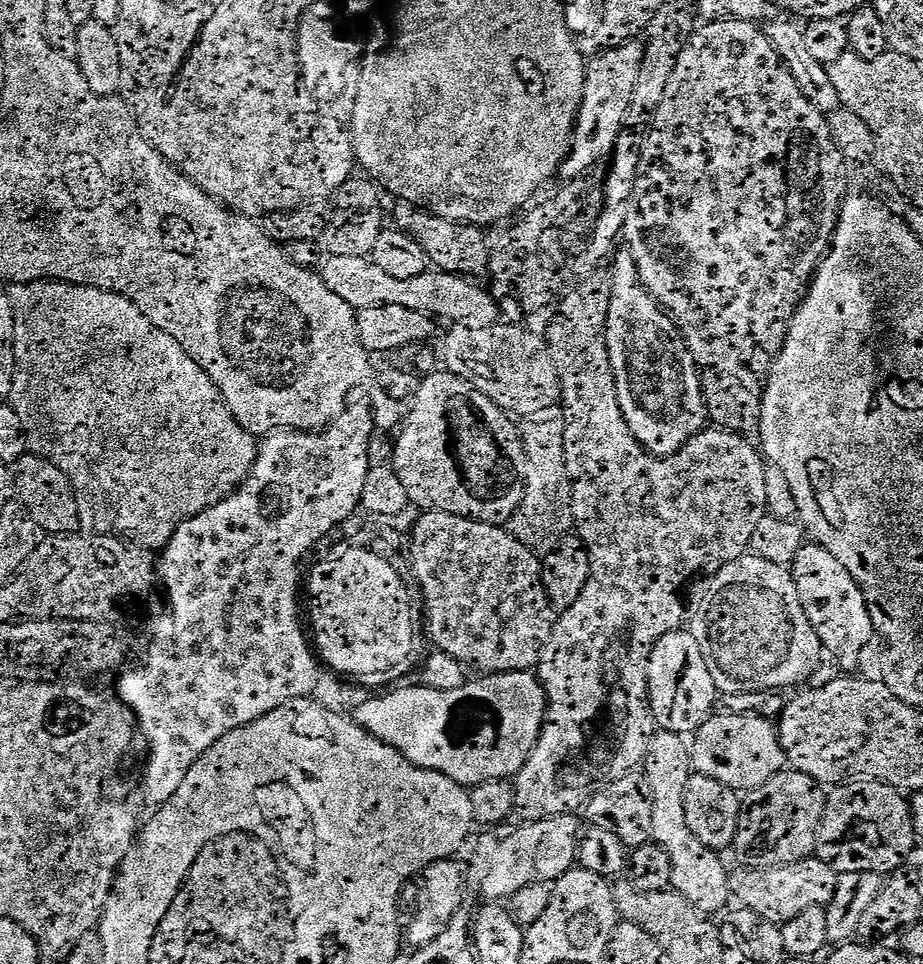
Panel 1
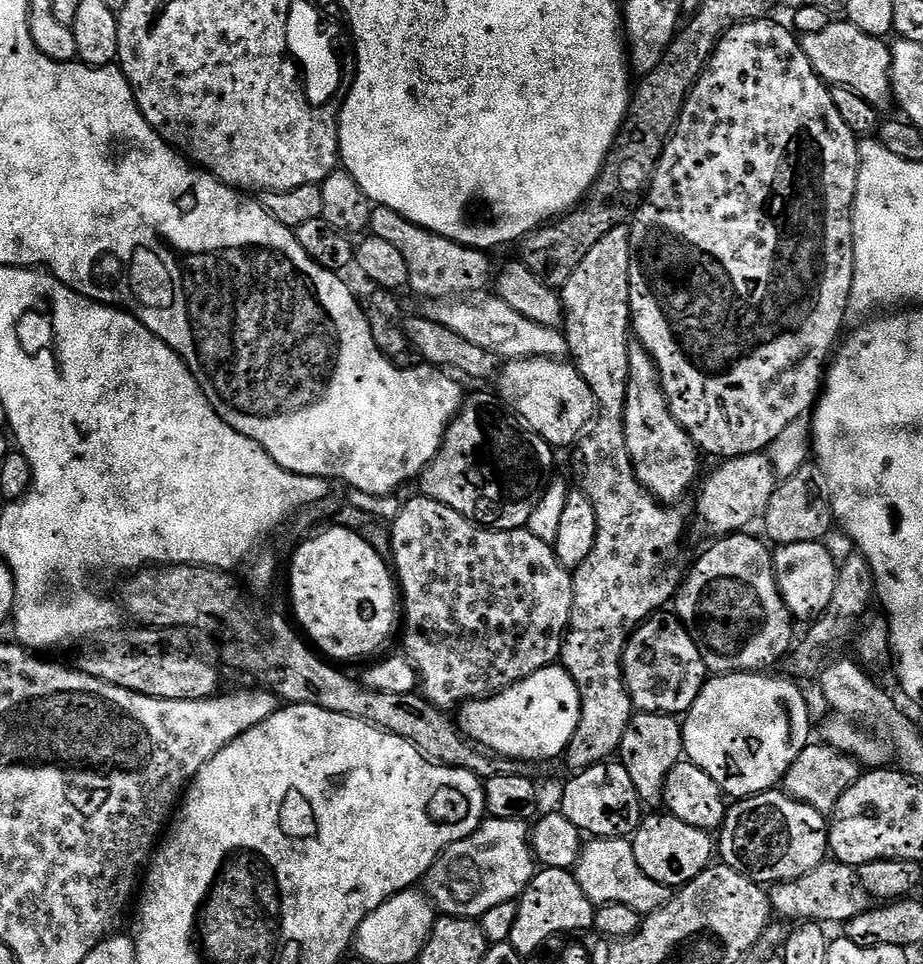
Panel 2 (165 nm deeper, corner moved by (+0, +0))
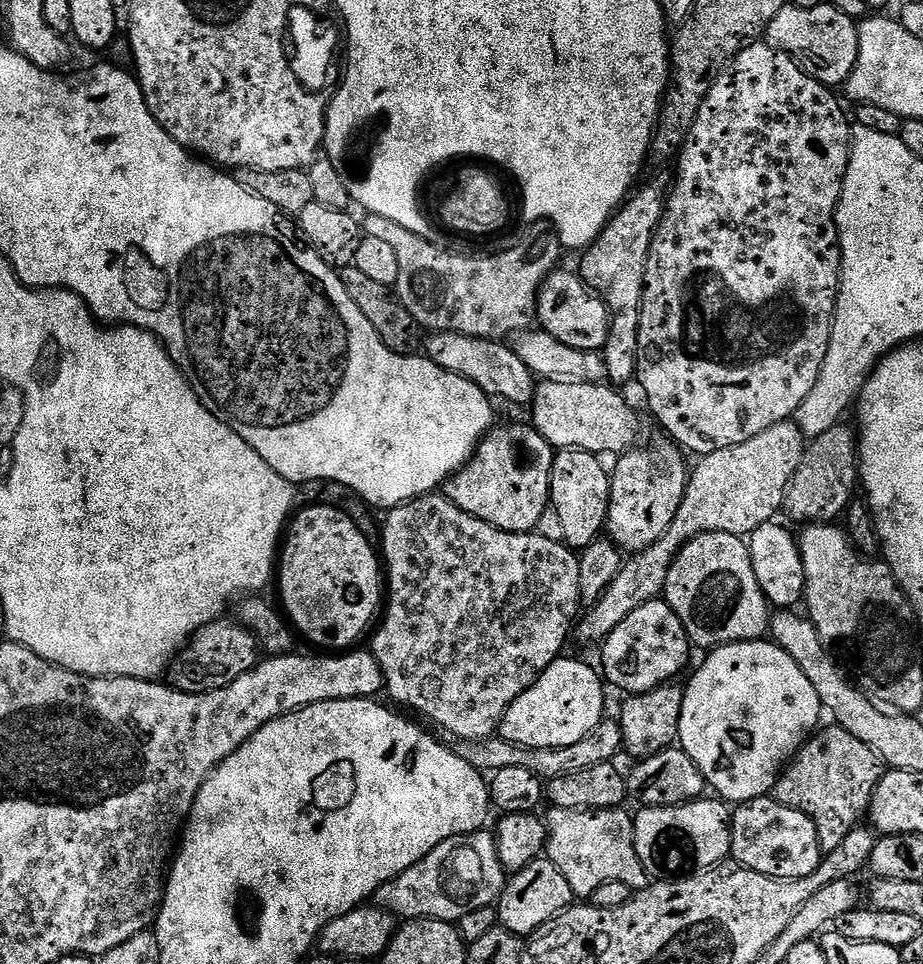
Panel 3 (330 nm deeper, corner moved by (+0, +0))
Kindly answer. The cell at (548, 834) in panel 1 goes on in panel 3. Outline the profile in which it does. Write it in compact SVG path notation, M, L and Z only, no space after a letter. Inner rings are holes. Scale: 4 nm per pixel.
M481 830L463 836L451 836L430 850L426 858L410 866L410 870L394 877L390 883L383 884L374 900L397 917L459 922L463 916L470 914L470 910L482 910L495 905L505 883L506 869L496 849L495 835L491 831Z

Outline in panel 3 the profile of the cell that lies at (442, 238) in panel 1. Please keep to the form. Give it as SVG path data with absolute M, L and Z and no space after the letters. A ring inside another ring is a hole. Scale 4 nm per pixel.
M553 270L546 279L540 281L540 289L536 293L535 319L540 319L539 327L558 338L558 342L574 346L574 350L600 352L608 340L608 308L603 300L590 291L575 271L560 271Z

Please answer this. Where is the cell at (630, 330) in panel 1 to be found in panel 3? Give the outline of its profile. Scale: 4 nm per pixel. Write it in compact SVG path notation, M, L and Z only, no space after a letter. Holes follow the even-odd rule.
M675 443L668 444L648 444L645 448L633 446L619 457L620 460L610 472L612 481L612 500L608 503L608 523L607 531L614 544L625 553L635 554L645 552L674 522L674 514L678 514L678 506L682 506L684 491L688 488L688 478L690 475L689 465L684 465L685 453L681 451Z

